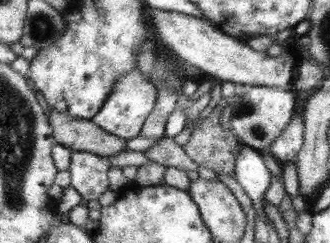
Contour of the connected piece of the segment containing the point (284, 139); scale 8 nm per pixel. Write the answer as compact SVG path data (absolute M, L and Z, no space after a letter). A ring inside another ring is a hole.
M291 114L291 120L286 128L276 140L271 142L271 145L266 150L282 166L286 162L292 162L295 154L300 150L303 141L302 137L303 116L301 114Z

